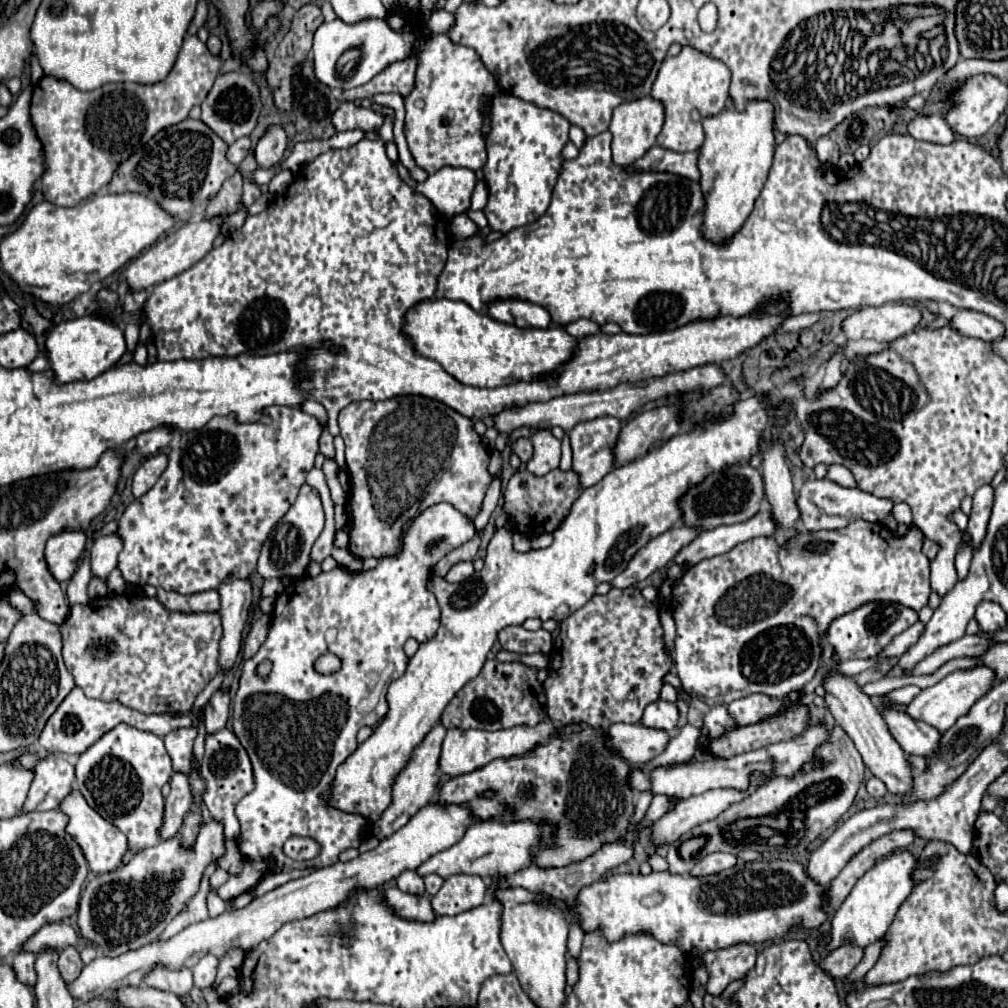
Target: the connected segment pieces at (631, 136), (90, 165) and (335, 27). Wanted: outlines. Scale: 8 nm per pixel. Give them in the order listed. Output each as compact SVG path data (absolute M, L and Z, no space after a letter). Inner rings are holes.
M651 96L639 98L633 102L625 102L613 110L613 118L609 124L609 132L613 134L613 162L619 166L631 166L635 160L645 156L651 146L655 146L655 140L663 126L663 106L661 102L653 100Z
M187 36L183 40L183 46L181 46L181 52L177 56L173 70L169 72L165 80L157 84L117 82L117 84L105 84L91 92L81 92L65 80L43 76L33 88L31 122L45 148L47 172L41 178L41 190L45 198L55 206L75 206L87 196L93 196L99 190L103 192L121 162L129 160L157 132L183 122L189 116L189 110L205 100L205 96L209 94L219 74L219 68L221 68L221 58L211 56L207 46L197 36Z
M337 18L333 22L323 22L313 38L313 64L317 80L321 80L329 88L341 90L363 86L379 72L383 72L389 64L401 62L417 52L419 52L419 38L413 32L391 30L385 20L363 20L361 24L345 24ZM349 50L357 50L357 54L339 70L337 62Z

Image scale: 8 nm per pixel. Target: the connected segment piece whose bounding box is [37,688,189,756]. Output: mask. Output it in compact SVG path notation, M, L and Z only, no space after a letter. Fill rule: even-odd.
M73 688L73 692L61 702L57 712L47 720L47 726L43 728L37 744L53 754L83 754L89 746L93 746L103 734L113 730L119 722L125 722L129 726L135 726L145 732L153 732L157 736L165 736L173 728L189 726L189 714L177 714L177 716L157 716L157 714L143 714L137 710L131 710L123 704L117 702L103 702L103 700L93 700L87 698L81 688Z

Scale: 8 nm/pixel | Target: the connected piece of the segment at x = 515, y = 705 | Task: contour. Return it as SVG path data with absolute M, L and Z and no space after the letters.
M487 660L477 678L469 680L461 692L447 704L441 722L445 728L479 728L479 730L503 730L519 724L535 726L547 718L545 712L545 692L537 682L537 670L523 664Z

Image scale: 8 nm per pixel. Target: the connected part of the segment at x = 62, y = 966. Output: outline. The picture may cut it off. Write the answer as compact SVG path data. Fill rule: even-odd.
M73 946L61 950L61 954L59 954L59 972L61 972L61 976L67 984L71 984L81 974L81 968L83 968L83 962L79 958L79 952Z

